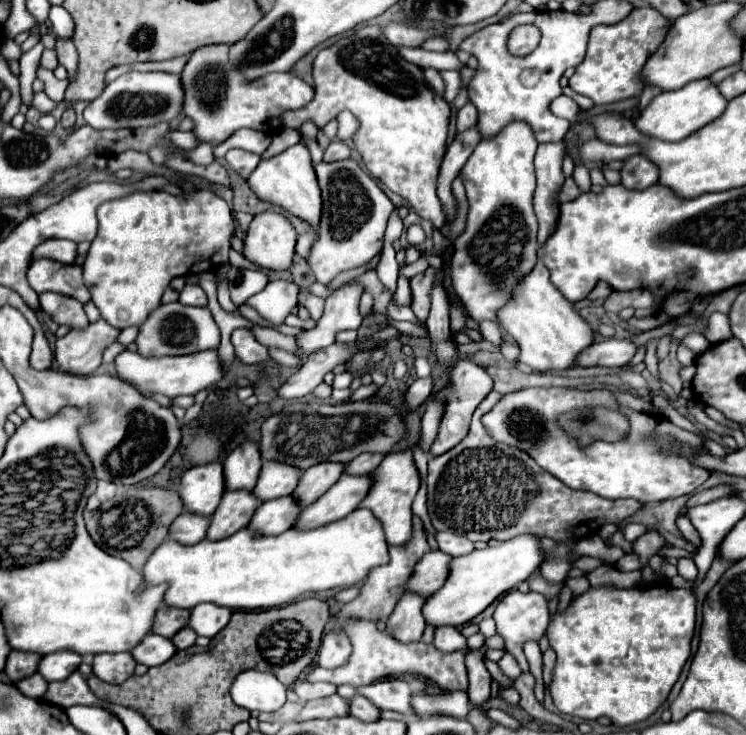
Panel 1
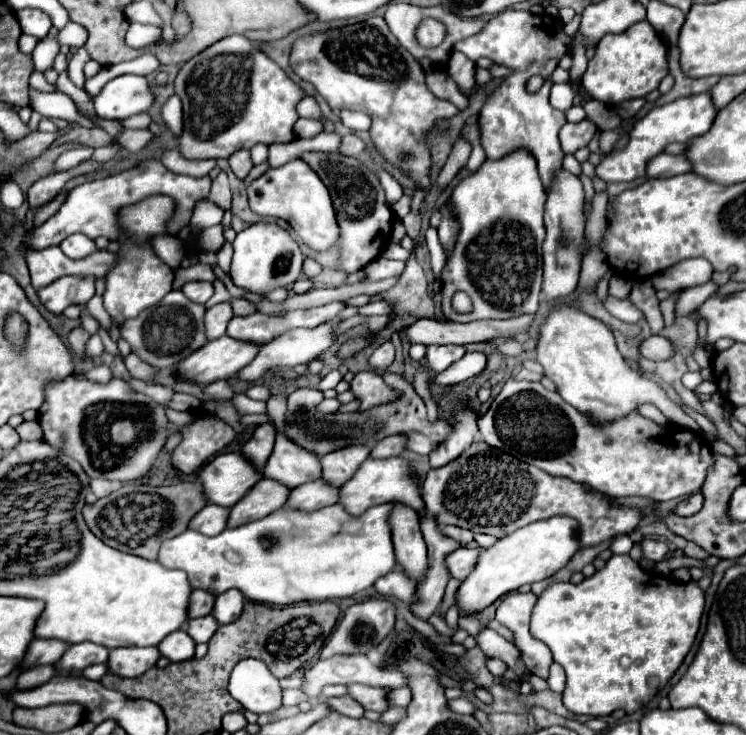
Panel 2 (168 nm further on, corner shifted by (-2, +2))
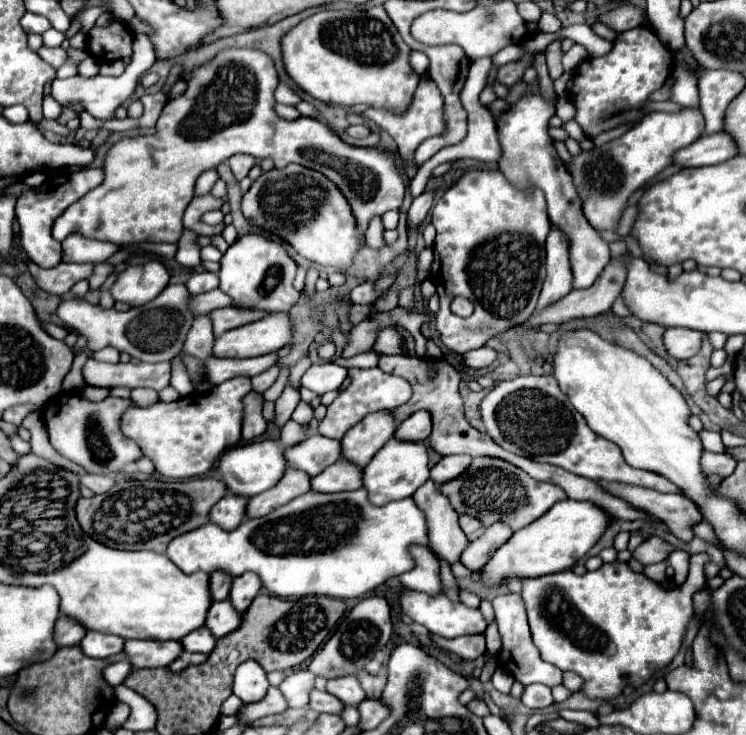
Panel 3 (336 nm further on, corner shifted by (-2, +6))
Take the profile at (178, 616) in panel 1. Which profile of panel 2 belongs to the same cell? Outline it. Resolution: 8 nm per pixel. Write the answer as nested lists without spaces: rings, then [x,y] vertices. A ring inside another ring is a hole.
[[[194,590],[190,596],[190,610],[188,616],[190,618],[200,618],[212,612],[212,606],[216,602],[214,594],[208,594],[208,590]]]

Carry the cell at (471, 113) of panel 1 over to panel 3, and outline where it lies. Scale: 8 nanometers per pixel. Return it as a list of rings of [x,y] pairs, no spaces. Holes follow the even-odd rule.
[[[428,190],[428,192],[422,192],[420,196],[414,198],[410,212],[408,212],[408,226],[414,226],[414,228],[420,226],[420,222],[426,218],[428,210],[432,208],[434,196],[436,196],[436,190]]]

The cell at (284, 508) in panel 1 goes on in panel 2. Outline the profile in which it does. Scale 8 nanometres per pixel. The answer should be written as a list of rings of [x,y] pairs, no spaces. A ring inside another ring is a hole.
[[[318,478],[314,482],[308,482],[308,484],[294,488],[286,506],[312,512],[312,510],[318,510],[322,506],[336,504],[338,500],[340,500],[340,490],[332,484],[328,484],[326,480]]]

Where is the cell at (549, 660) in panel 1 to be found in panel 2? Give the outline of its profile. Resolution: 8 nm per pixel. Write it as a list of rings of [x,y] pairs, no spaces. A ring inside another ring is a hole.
[[[552,664],[550,668],[550,678],[548,678],[548,684],[550,684],[550,690],[554,692],[564,692],[564,682],[566,682],[566,674],[564,674],[564,668],[560,664]]]

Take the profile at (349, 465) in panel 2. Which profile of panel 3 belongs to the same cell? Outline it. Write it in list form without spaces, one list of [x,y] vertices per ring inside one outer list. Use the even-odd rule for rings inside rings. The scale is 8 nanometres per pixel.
[[[388,410],[368,414],[340,440],[340,458],[346,458],[348,462],[364,468],[372,456],[392,438],[392,430],[396,430],[396,422],[392,422]]]

